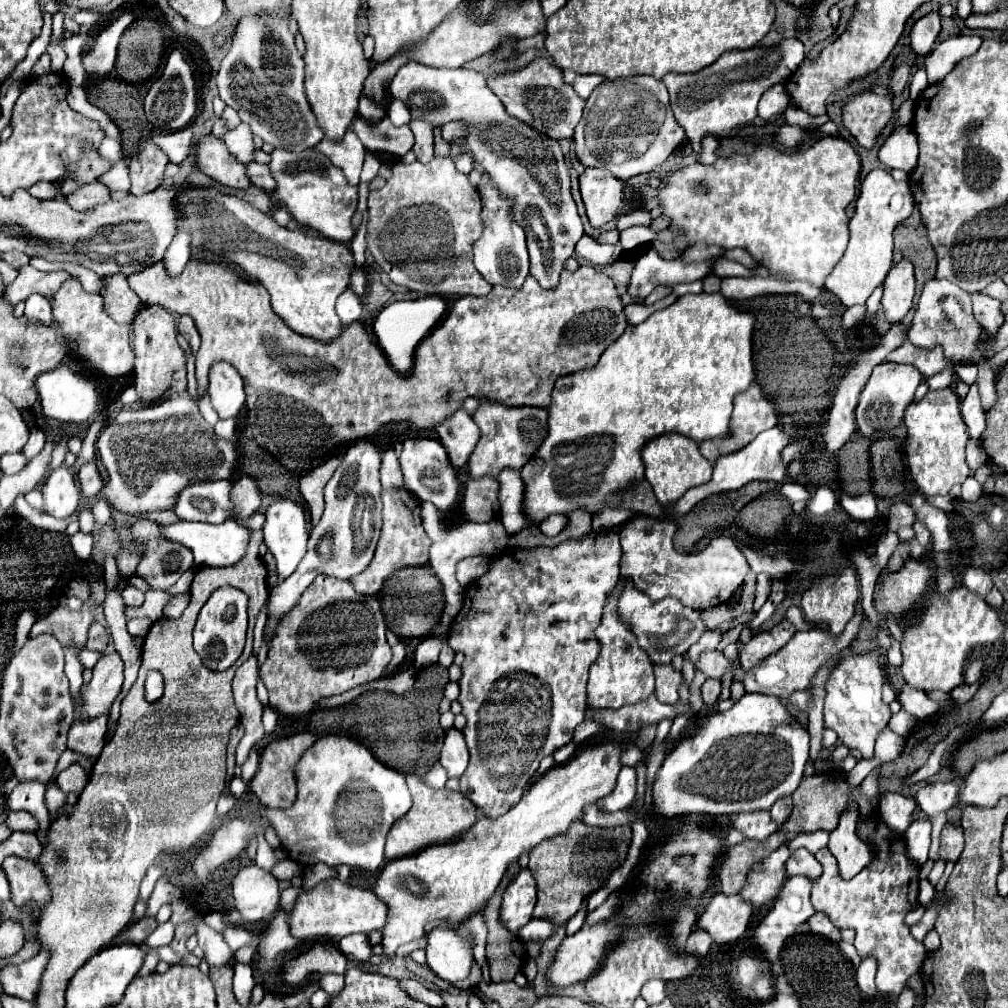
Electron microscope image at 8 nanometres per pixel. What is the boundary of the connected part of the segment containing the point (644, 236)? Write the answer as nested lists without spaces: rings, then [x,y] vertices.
[[[635,225],[635,227],[629,227],[629,229],[621,231],[621,247],[623,247],[623,251],[631,251],[631,249],[635,249],[635,247],[639,247],[639,245],[651,241],[651,239],[659,239],[659,241],[663,241],[663,243],[669,243],[671,237],[673,237],[673,235],[671,235],[669,231],[653,233],[653,231],[647,229],[647,227]]]

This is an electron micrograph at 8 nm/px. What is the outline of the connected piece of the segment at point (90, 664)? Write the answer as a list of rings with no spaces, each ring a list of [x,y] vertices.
[[[81,649],[79,651],[79,663],[85,667],[85,669],[93,669],[95,663],[99,661],[99,653],[97,651],[89,651],[89,649]]]

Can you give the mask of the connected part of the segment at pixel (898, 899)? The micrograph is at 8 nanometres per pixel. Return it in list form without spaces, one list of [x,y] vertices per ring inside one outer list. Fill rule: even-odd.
[[[877,813],[857,823],[857,837],[877,851],[871,863],[853,879],[843,881],[833,853],[827,847],[817,851],[815,857],[823,865],[823,873],[813,881],[811,903],[817,911],[827,913],[835,927],[849,927],[855,931],[857,953],[877,959],[877,991],[897,997],[905,981],[921,969],[927,953],[925,945],[917,941],[909,925],[905,925],[907,913],[919,907],[919,865],[909,859],[905,837],[889,829]]]

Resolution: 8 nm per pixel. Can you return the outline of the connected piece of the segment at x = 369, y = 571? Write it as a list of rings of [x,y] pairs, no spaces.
[[[385,489],[381,493],[383,497],[383,529],[376,547],[374,557],[364,572],[354,576],[349,581],[354,586],[357,593],[367,593],[367,595],[378,595],[383,589],[384,582],[391,576],[393,571],[399,567],[415,567],[415,565],[425,565],[427,563],[427,547],[431,541],[427,539],[427,533],[423,531],[421,525],[421,503],[413,499],[411,495],[411,507],[409,507],[409,493],[403,489]]]

